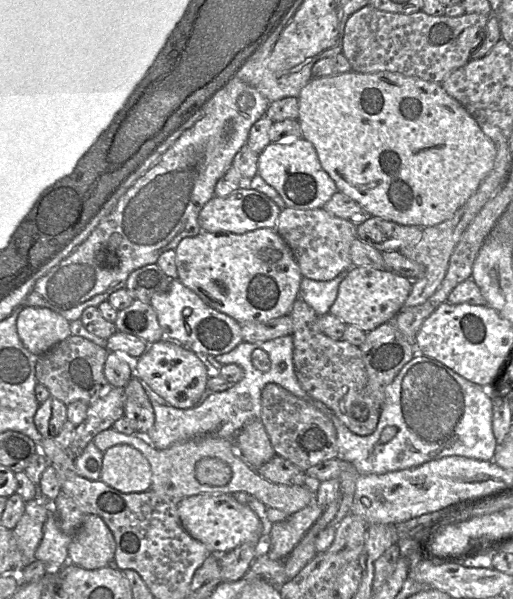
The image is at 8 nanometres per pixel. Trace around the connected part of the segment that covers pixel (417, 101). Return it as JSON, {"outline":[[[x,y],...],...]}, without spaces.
{"outline":[[[349,71],[329,77],[312,77],[298,96],[297,120],[301,127],[301,137],[314,146],[322,168],[334,181],[338,192],[356,201],[365,214],[405,226],[426,228],[438,225],[453,217],[491,172],[497,155],[492,140],[483,133],[467,110],[445,92],[441,84],[430,83],[398,73],[363,74]]]}

